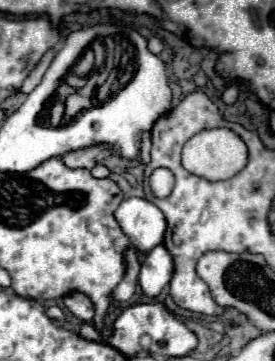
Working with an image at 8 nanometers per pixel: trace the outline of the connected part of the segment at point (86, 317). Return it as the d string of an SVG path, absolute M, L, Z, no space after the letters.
M70 293L64 297L64 301L68 301L68 309L82 321L92 321L94 317L94 309L92 309L92 301L82 295L82 293Z

